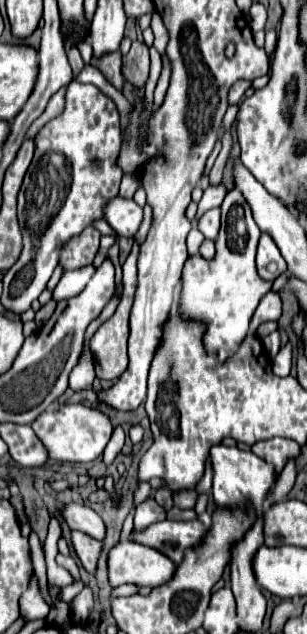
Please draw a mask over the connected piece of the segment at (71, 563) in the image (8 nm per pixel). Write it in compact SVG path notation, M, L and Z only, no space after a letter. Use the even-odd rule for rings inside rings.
M59 553L56 556L56 562L64 567L65 569L69 570L73 578L75 579L75 582L80 580L80 573L79 573L79 567L71 556L64 556L61 553Z

